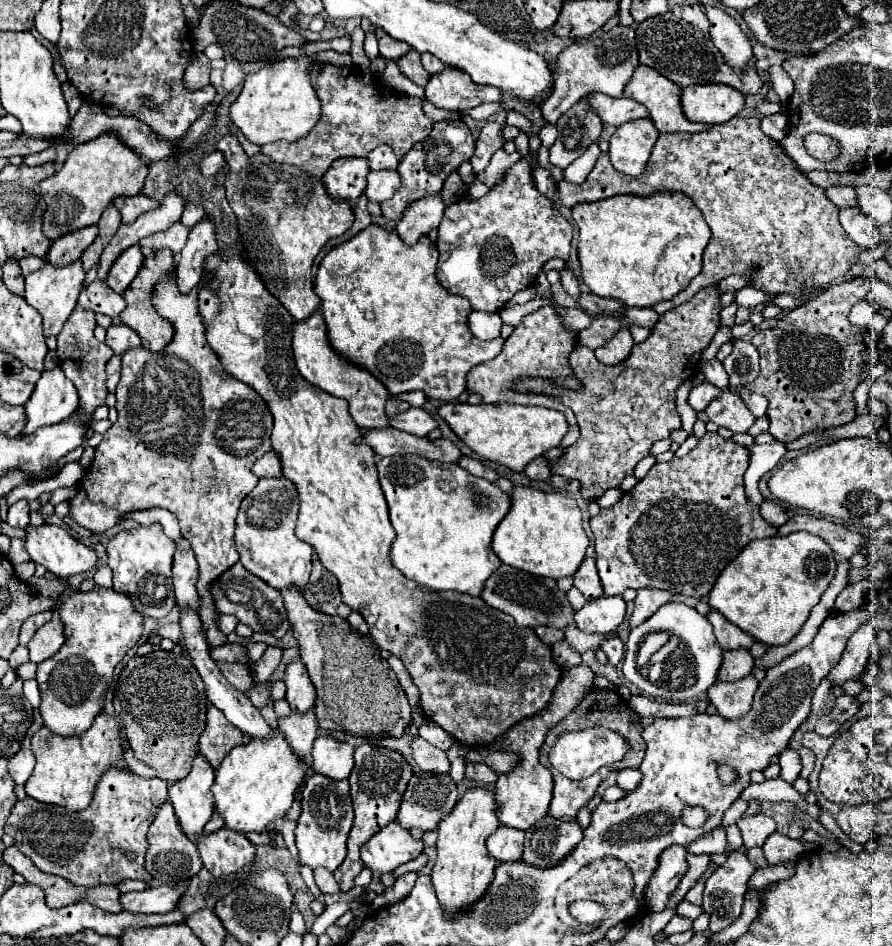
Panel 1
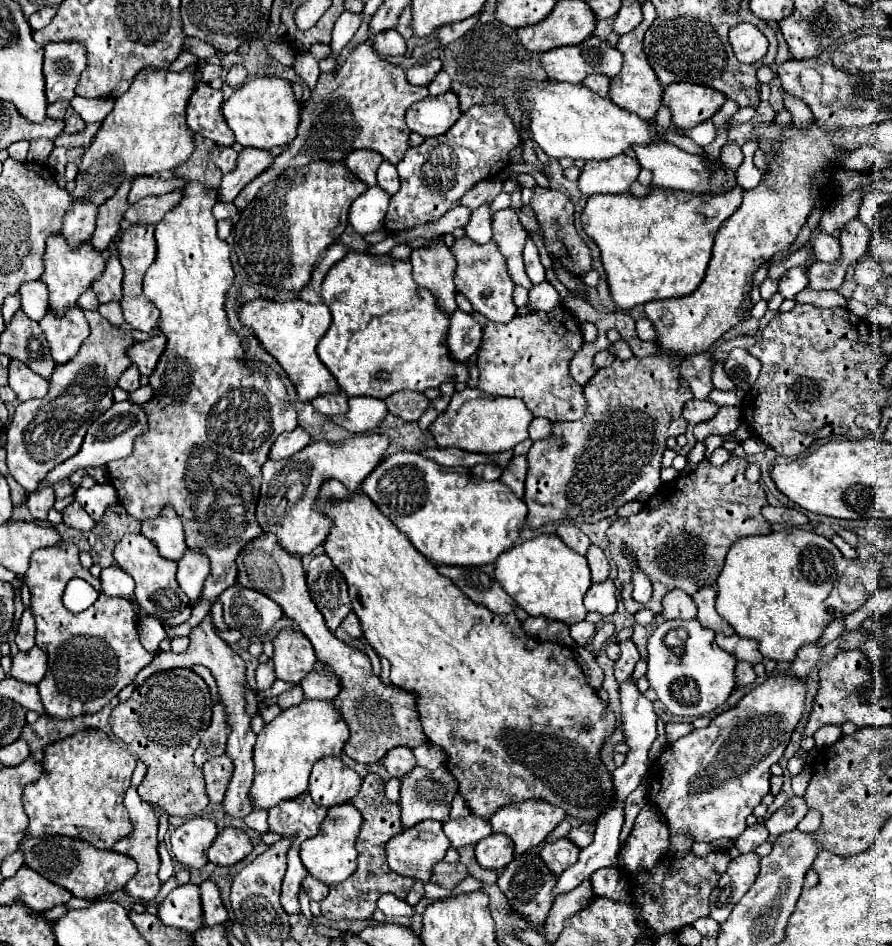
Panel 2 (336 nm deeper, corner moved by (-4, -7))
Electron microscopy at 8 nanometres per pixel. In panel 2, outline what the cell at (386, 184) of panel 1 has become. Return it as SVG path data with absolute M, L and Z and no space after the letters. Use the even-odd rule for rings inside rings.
M370 187L366 193L362 193L350 207L350 225L356 233L366 235L382 229L382 221L388 209L390 195L384 193L380 187Z

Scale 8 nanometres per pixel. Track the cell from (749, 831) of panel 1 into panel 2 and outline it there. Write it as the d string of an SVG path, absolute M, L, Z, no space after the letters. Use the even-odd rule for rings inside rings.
M754 823L754 825L746 827L746 831L736 839L736 849L740 853L750 853L758 845L762 845L764 841L768 841L768 837L770 837L770 833L764 827L764 823Z

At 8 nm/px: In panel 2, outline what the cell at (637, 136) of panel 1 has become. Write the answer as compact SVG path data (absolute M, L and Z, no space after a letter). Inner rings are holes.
M620 155L602 161L588 161L582 167L578 189L584 195L594 193L624 193L636 181L640 163L630 155Z

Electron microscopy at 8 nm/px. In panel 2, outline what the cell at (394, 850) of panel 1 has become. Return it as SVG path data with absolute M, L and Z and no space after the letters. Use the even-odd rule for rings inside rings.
M426 819L410 829L404 829L400 835L396 835L396 837L392 837L392 841L388 841L388 847L386 847L388 865L392 871L396 871L400 875L414 877L414 879L420 879L422 883L428 883L432 877L434 865L444 859L448 847L450 847L450 839L444 835L442 823L434 821L434 819Z

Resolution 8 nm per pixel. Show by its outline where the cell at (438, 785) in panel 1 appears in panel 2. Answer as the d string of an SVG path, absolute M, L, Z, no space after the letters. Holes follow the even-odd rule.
M414 767L412 771L408 771L408 773L402 777L402 785L400 785L402 825L404 825L404 827L414 827L416 823L420 823L420 821L424 821L424 819L446 821L448 815L450 815L450 803L452 803L456 791L458 791L456 779L452 777L452 773L448 773L446 767L436 769L436 771L428 771L428 769Z

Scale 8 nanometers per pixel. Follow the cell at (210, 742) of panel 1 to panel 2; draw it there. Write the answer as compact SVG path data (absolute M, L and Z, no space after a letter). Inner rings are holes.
M226 755L214 757L212 761L204 763L204 779L210 803L214 805L222 803L230 777L232 777L232 761Z

